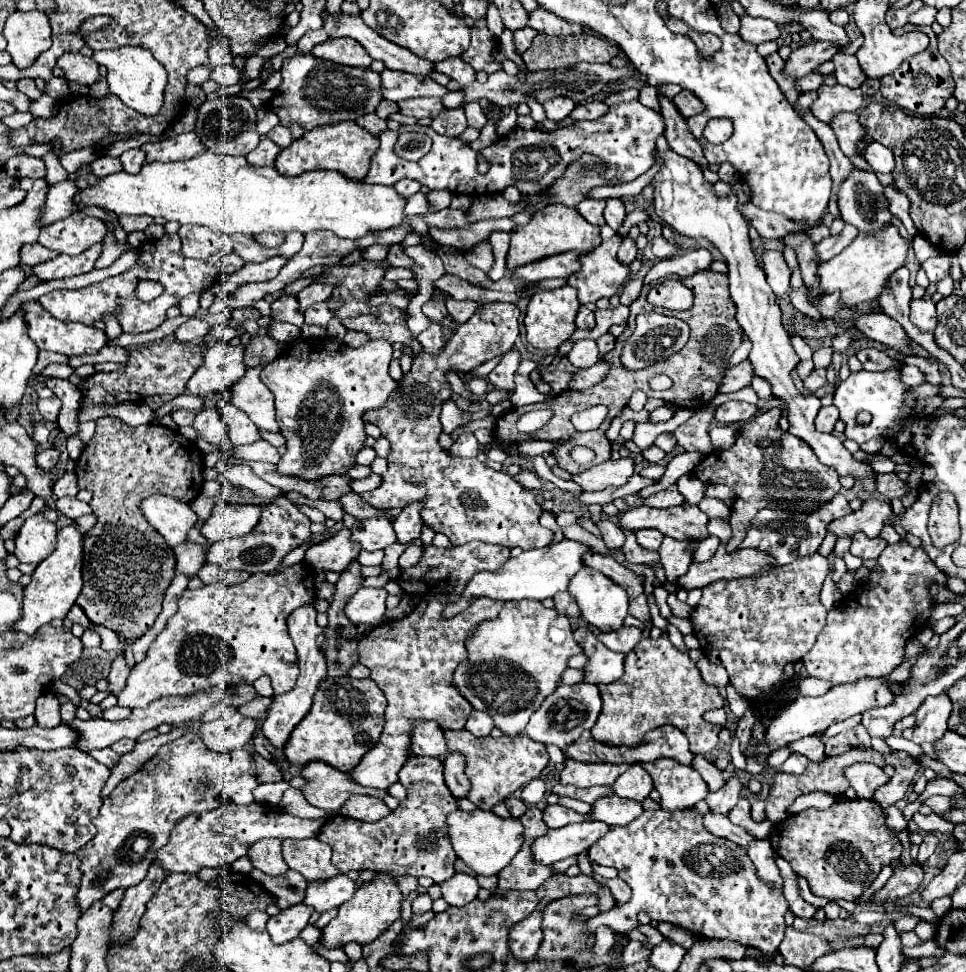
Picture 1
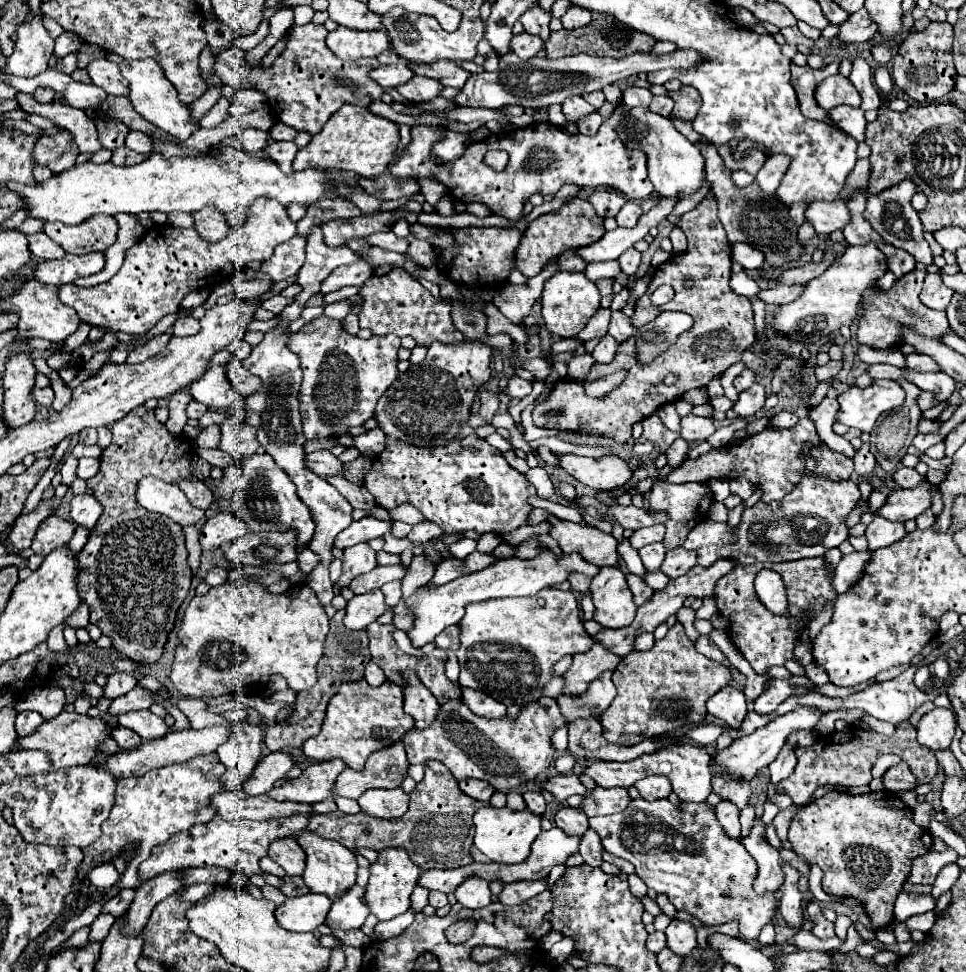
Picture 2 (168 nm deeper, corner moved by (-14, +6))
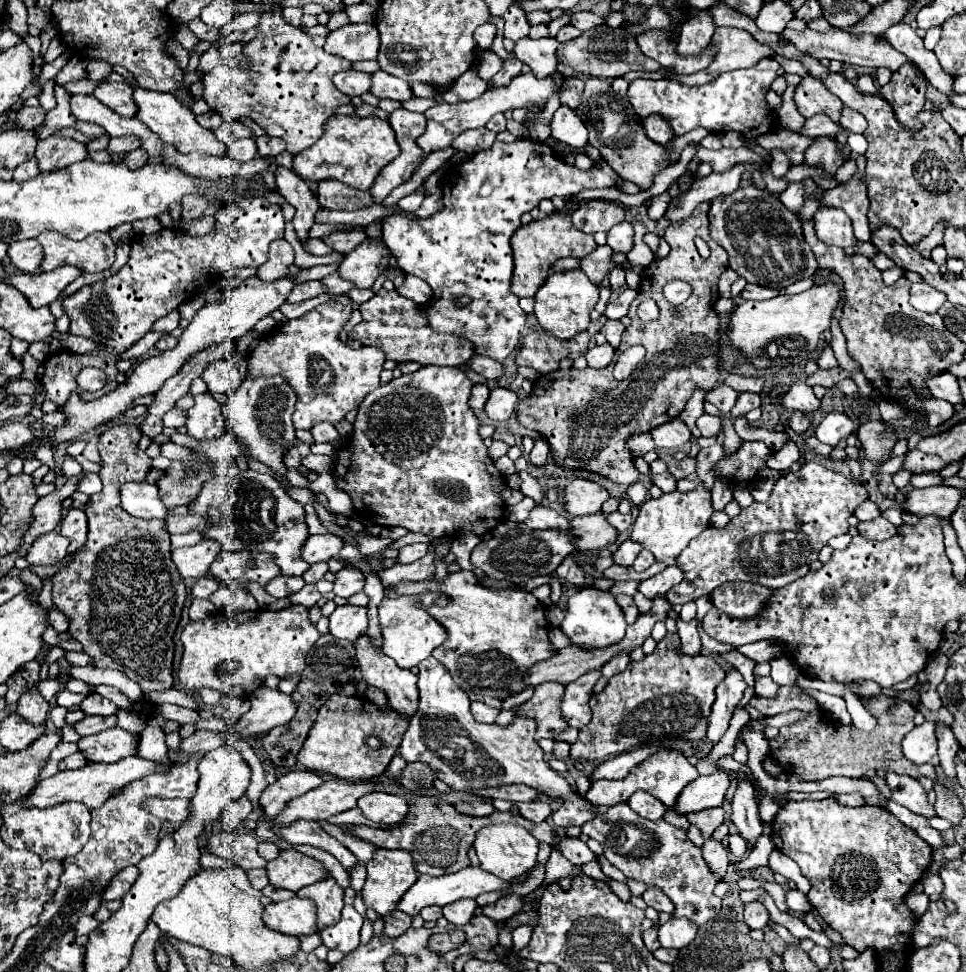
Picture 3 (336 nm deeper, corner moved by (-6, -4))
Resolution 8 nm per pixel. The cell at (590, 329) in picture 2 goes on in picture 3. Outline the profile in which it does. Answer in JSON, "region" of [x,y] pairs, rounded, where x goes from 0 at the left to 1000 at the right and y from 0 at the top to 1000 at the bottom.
{"region":[[[605,340],[594,348],[582,352],[565,342],[551,342],[542,348],[538,362],[534,364],[536,377],[553,377],[559,385],[569,385],[578,381],[578,372],[586,366],[607,362],[611,354],[611,342]]]}

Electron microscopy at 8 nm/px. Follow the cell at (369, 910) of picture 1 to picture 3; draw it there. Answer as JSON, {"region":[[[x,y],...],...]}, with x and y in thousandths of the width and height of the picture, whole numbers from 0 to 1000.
{"region":[[[391,872],[387,877],[385,885],[381,887],[381,901],[379,901],[379,909],[375,914],[375,926],[377,926],[379,934],[385,934],[393,944],[398,944],[410,936],[414,924],[431,905],[433,905],[433,899],[429,895],[429,885],[424,879],[420,879],[420,874]]]}

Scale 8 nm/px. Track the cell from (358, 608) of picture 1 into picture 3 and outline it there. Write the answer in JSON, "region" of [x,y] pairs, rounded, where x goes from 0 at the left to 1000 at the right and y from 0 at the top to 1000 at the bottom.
{"region":[[[348,623],[342,632],[342,652],[354,658],[369,660],[381,648],[381,634],[377,623]]]}

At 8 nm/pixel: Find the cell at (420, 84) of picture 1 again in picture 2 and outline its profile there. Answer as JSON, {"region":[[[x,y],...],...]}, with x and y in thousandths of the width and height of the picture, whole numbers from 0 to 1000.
{"region":[[[412,62],[412,66],[393,66],[383,74],[385,82],[389,82],[395,91],[410,91],[412,86],[418,86],[429,78],[429,74],[420,68],[418,62]]]}

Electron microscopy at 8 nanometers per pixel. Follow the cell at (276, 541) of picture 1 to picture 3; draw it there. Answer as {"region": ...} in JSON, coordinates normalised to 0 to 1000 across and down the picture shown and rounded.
{"region":[[[246,566],[228,568],[219,578],[217,588],[236,603],[251,603],[257,597],[265,597],[269,603],[275,603],[284,593],[290,591],[290,582],[282,570]]]}

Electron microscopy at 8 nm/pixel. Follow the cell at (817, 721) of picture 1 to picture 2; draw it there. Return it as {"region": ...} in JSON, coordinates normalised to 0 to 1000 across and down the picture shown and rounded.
{"region":[[[824,728],[822,733],[807,737],[803,741],[799,741],[797,745],[785,749],[783,753],[778,753],[776,757],[770,757],[766,761],[760,761],[754,770],[743,772],[737,782],[735,788],[739,788],[739,794],[747,794],[749,798],[760,798],[760,802],[778,802],[787,790],[793,790],[807,774],[807,770],[812,767],[816,755],[824,749],[834,749],[834,751],[843,751],[847,741],[851,739],[851,733],[845,728]]]}

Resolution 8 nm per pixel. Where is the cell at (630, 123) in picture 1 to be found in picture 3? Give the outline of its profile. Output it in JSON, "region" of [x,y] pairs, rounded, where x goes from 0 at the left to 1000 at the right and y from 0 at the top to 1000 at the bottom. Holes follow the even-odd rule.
{"region":[[[534,144],[530,148],[511,146],[507,154],[495,156],[484,165],[462,175],[458,183],[458,204],[460,216],[449,220],[443,226],[424,226],[418,220],[406,220],[395,226],[395,245],[404,259],[412,265],[412,276],[441,288],[449,300],[449,305],[439,313],[441,325],[449,340],[478,344],[491,352],[495,364],[522,372],[522,368],[534,358],[540,342],[545,321],[536,315],[536,307],[528,300],[530,286],[530,255],[528,245],[538,230],[538,222],[557,212],[563,204],[588,202],[596,200],[605,193],[640,193],[644,187],[642,179],[638,179],[625,163],[617,165],[611,175],[600,175],[594,169],[578,163],[571,152],[563,146],[553,144]],[[484,305],[487,313],[474,315],[474,307]]]}

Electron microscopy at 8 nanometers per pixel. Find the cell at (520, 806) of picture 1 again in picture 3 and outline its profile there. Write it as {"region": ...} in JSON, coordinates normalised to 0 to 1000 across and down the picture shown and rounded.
{"region":[[[563,825],[538,827],[536,831],[538,831],[538,837],[540,837],[545,844],[553,846],[553,848],[557,848],[557,846],[563,846],[563,844],[569,840],[569,835],[571,835],[571,831],[569,831],[567,827],[563,827]]]}

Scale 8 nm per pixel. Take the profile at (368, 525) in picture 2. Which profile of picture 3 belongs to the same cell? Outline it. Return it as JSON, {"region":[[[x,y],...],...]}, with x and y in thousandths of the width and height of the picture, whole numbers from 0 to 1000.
{"region":[[[329,549],[329,551],[319,551],[315,564],[313,564],[313,574],[317,578],[340,578],[350,568],[354,566],[356,556],[346,551],[346,549]]]}

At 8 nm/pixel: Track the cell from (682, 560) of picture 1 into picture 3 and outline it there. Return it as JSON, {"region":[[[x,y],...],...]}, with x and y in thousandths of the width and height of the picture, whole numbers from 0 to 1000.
{"region":[[[702,582],[689,584],[685,588],[681,588],[679,593],[663,599],[660,607],[669,613],[669,615],[677,615],[677,611],[689,611],[689,607],[700,605],[704,599],[708,597],[708,588]]]}

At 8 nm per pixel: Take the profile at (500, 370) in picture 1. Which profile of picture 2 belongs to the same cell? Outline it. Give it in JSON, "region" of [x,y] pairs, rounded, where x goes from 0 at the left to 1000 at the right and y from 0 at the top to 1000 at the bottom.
{"region":[[[530,387],[524,401],[522,401],[522,405],[526,405],[528,409],[536,409],[536,412],[547,407],[549,403],[551,403],[551,395],[547,391],[540,391],[538,387]]]}

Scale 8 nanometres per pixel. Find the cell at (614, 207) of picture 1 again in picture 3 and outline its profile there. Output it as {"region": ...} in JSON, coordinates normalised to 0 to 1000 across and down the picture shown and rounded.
{"region":[[[642,228],[642,230],[638,230],[636,235],[629,237],[629,253],[636,259],[652,259],[654,243],[656,243],[654,230],[652,228]]]}

